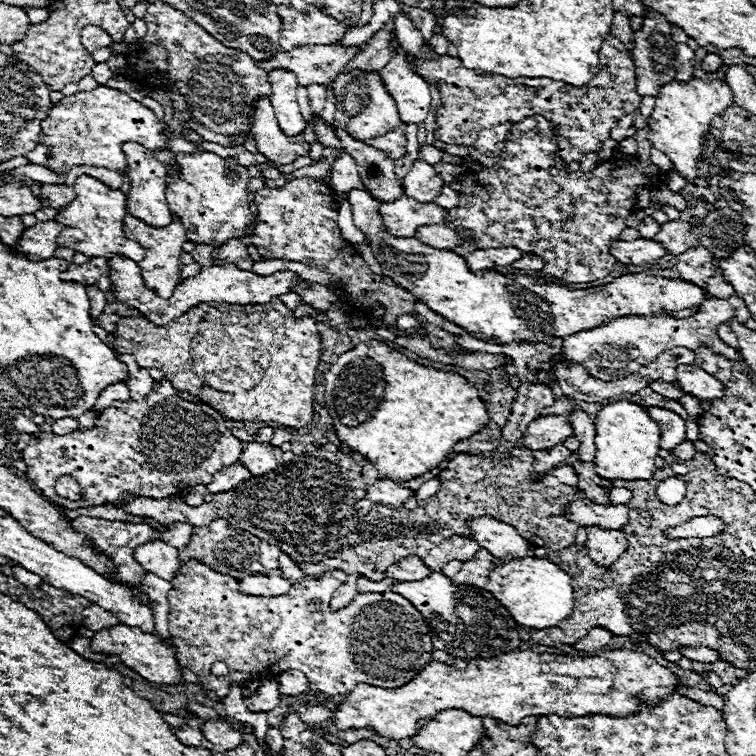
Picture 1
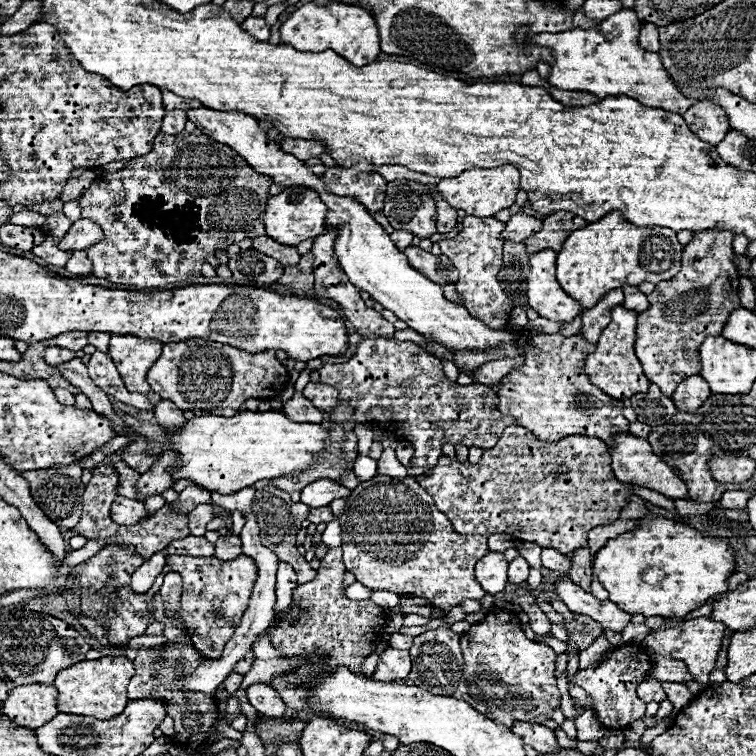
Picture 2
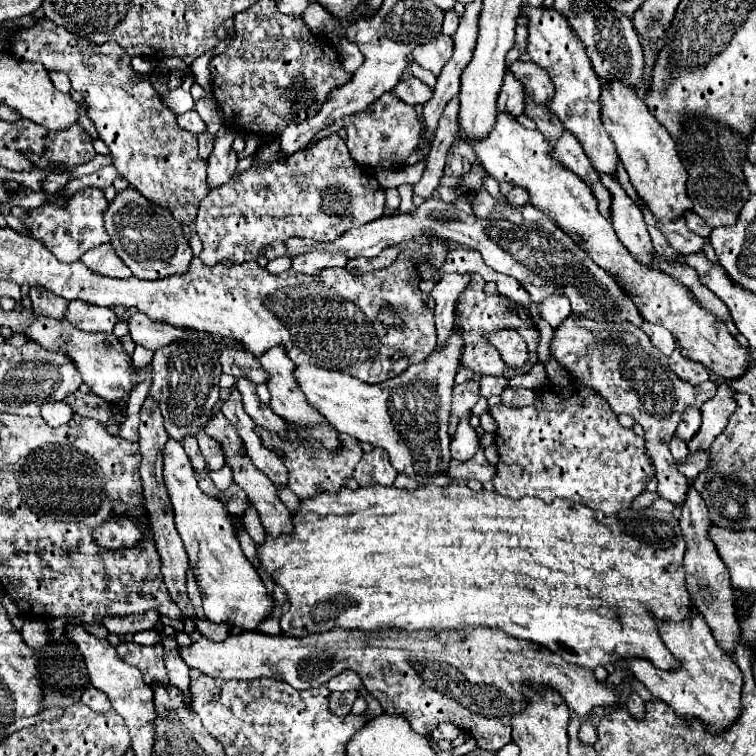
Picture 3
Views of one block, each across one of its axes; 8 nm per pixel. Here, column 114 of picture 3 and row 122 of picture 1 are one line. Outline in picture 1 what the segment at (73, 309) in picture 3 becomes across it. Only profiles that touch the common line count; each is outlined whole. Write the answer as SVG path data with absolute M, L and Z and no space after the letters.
M314 116L314 132L316 132L318 140L320 140L324 146L334 146L334 148L338 148L338 150L344 150L342 144L340 144L340 140L336 138L334 130L332 130L332 128L326 128L326 124L322 122L320 116Z

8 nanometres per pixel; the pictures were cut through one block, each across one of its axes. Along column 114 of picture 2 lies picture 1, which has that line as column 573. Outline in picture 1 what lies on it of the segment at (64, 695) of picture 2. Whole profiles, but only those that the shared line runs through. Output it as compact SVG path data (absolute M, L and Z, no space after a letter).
M514 650L508 654L500 654L496 658L486 660L470 660L466 670L452 668L442 662L430 662L424 670L412 678L408 684L400 688L378 688L370 684L358 684L348 698L334 710L332 724L338 730L358 730L366 728L374 734L402 740L410 738L418 730L418 718L434 718L442 710L462 708L472 716L490 716L508 724L518 724L526 716L544 716L544 714L560 714L560 716L580 716L580 714L612 714L626 716L634 714L636 706L646 702L654 704L660 698L674 692L674 684L680 680L664 666L660 666L654 658L644 652L632 650L606 650L598 656L556 656L556 654L538 654L534 650Z

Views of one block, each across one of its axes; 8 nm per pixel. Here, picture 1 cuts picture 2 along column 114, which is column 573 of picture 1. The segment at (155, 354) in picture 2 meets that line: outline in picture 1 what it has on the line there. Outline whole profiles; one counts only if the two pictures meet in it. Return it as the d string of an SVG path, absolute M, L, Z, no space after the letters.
M732 296L724 300L720 298L704 300L700 310L690 318L674 318L670 314L616 318L616 322L610 322L608 326L596 326L594 330L584 330L580 334L568 336L562 344L562 352L556 354L554 358L564 360L568 364L582 364L590 376L600 378L604 382L634 374L638 372L638 368L632 366L646 366L660 352L672 350L676 346L696 350L700 344L704 344L706 348L712 348L714 352L724 354L729 359L743 360L738 349L727 346L718 338L716 330L720 324L726 324L732 318L744 324L748 316L750 316L748 306L738 296Z

